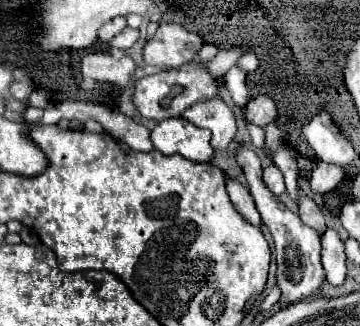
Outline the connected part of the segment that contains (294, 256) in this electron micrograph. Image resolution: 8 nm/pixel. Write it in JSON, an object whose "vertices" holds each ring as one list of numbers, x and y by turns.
{"vertices":[[241,148,235,152,235,158,239,166,245,172,249,192,255,200,255,206,261,214,263,224,271,230,273,242,275,242,275,252,277,252,277,286,281,290,281,302,291,304,295,300,307,300,307,298,317,298,317,290,325,284,325,270,321,266,321,240,315,230,305,226,297,214,293,214,263,182,263,168,257,158,257,154,249,148]]}

